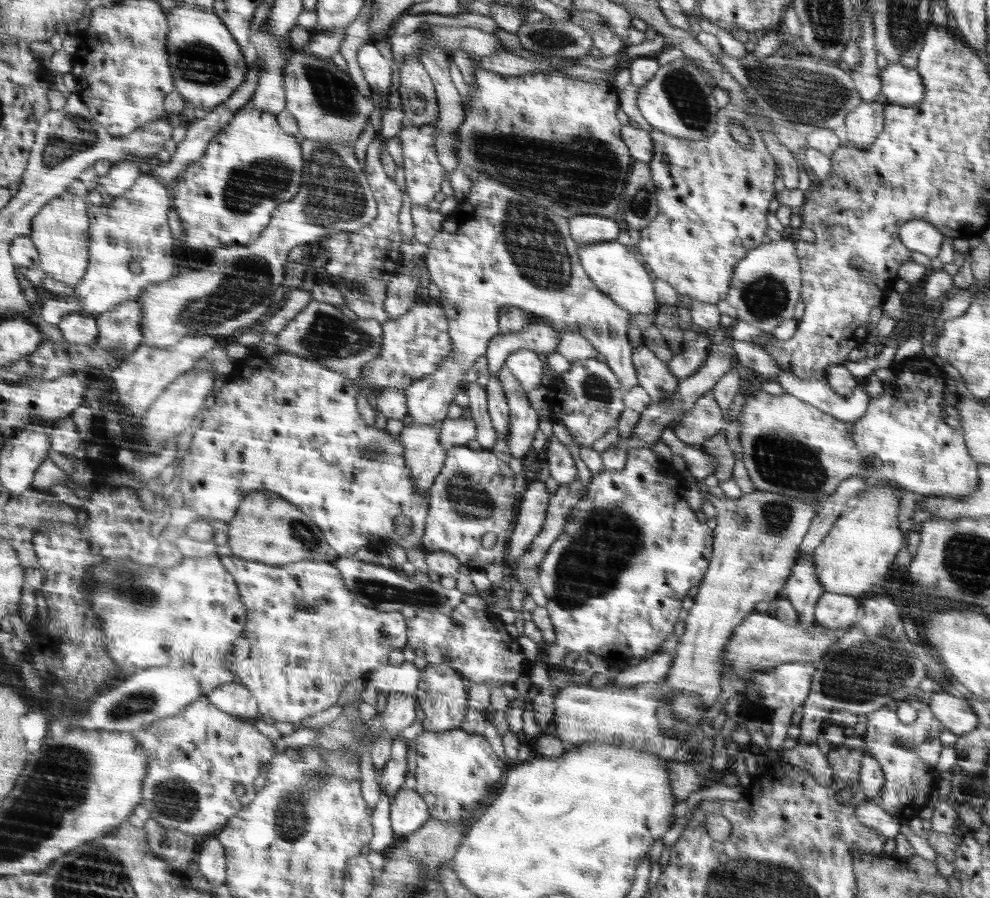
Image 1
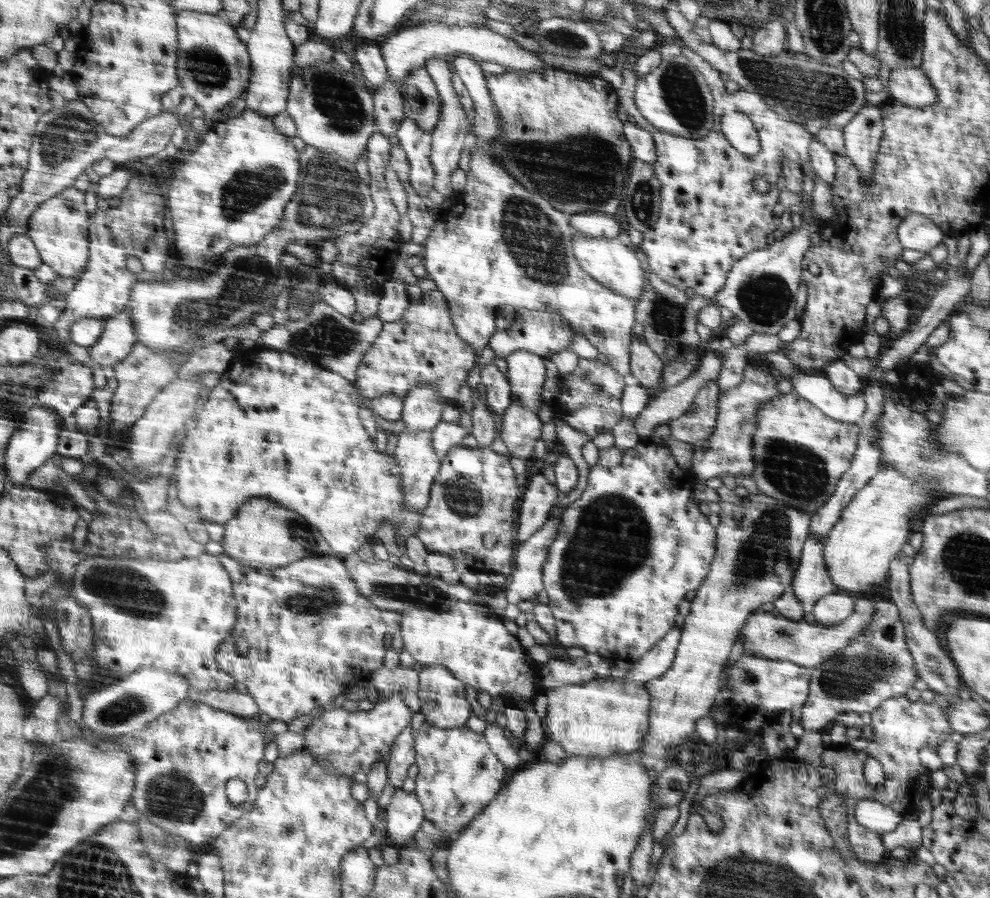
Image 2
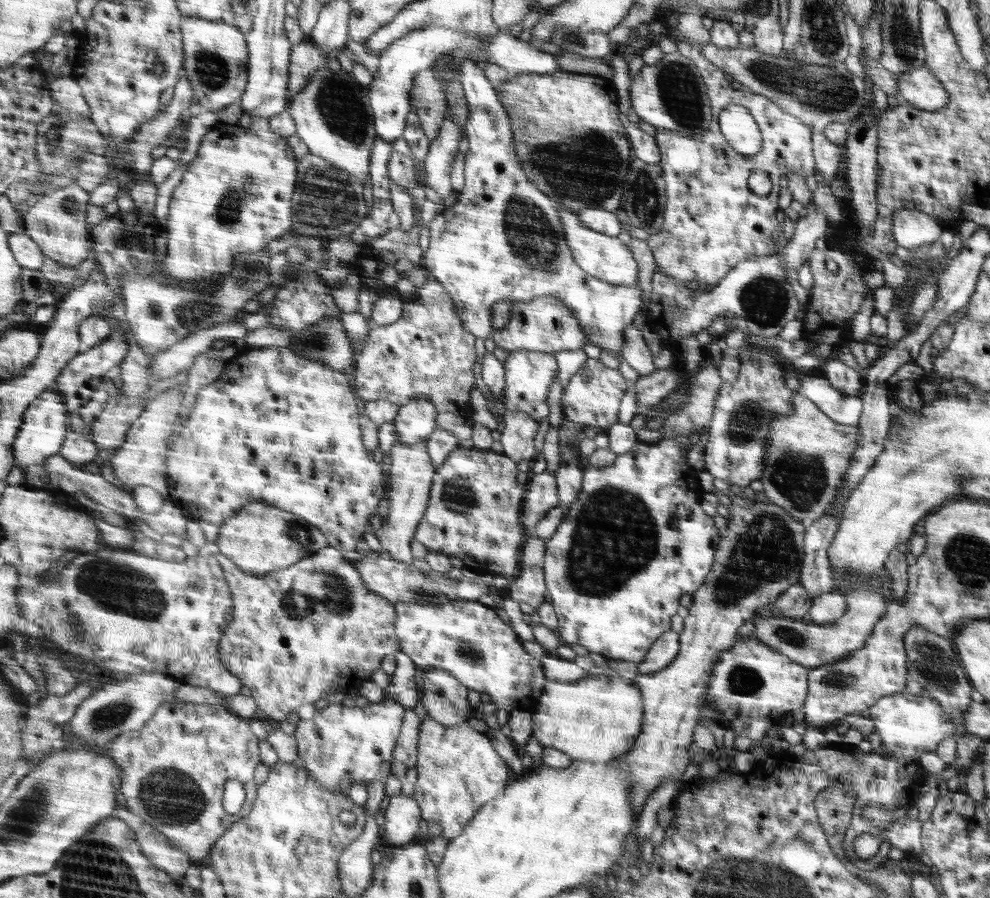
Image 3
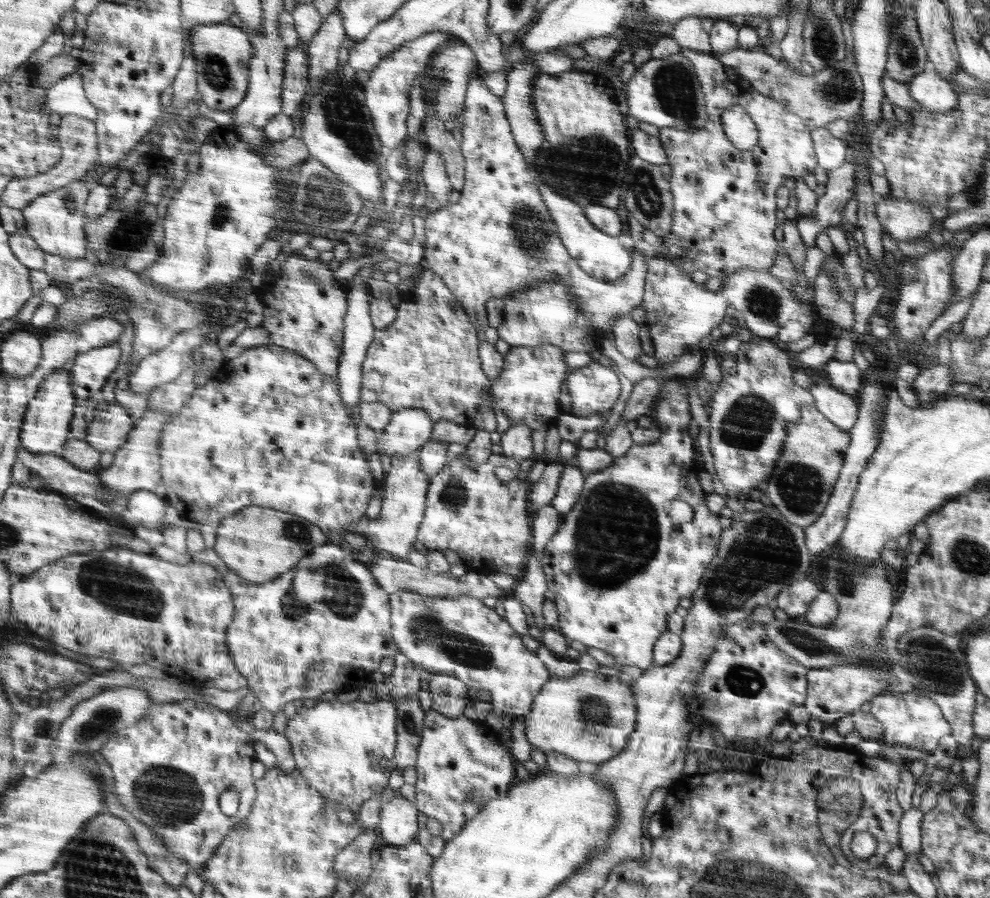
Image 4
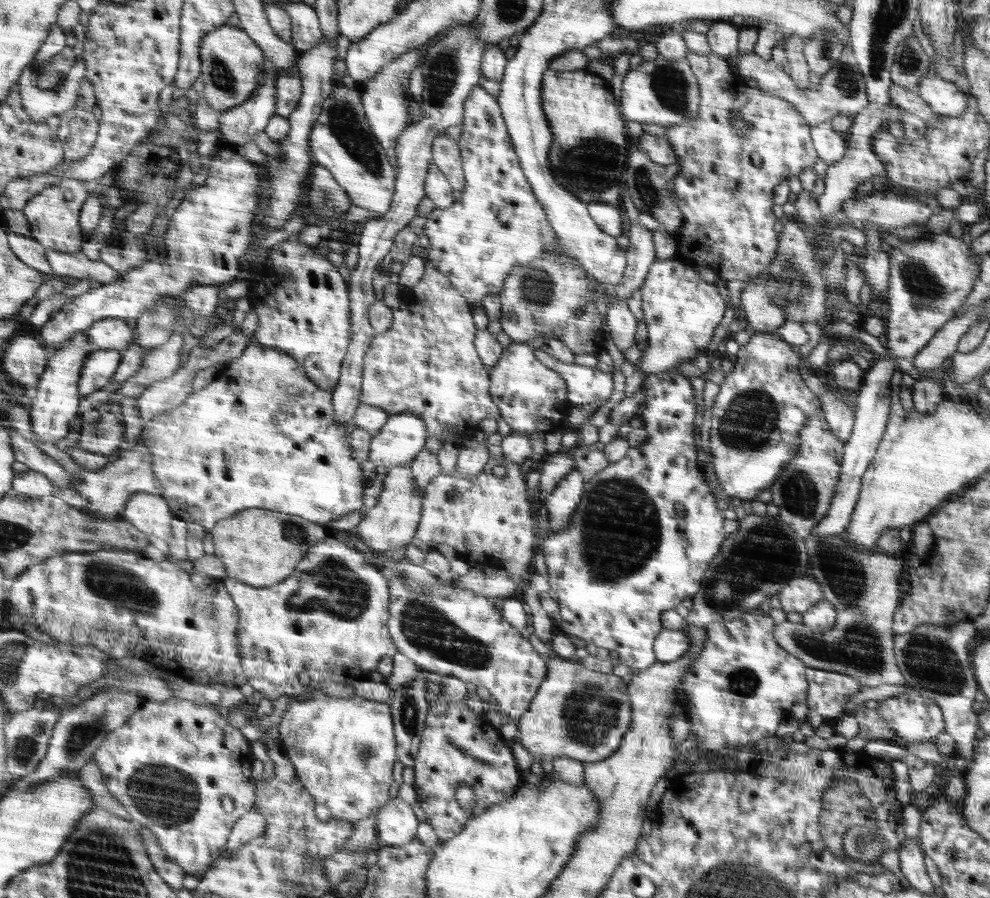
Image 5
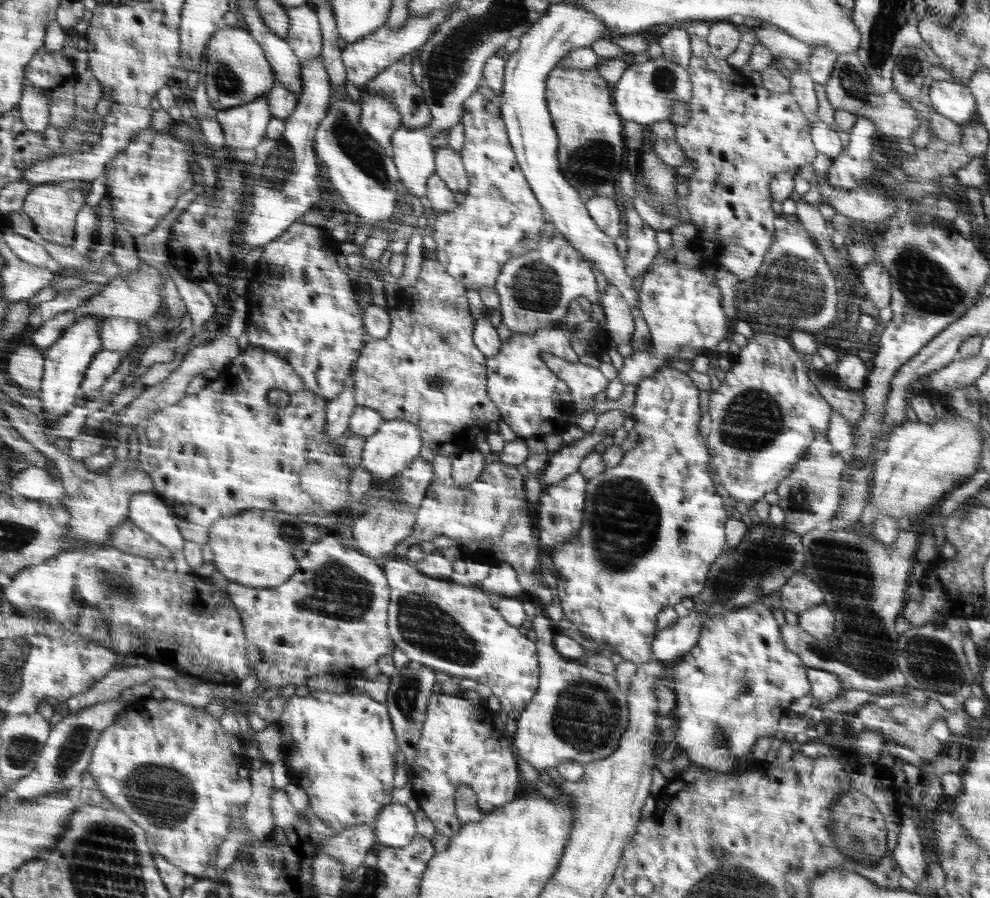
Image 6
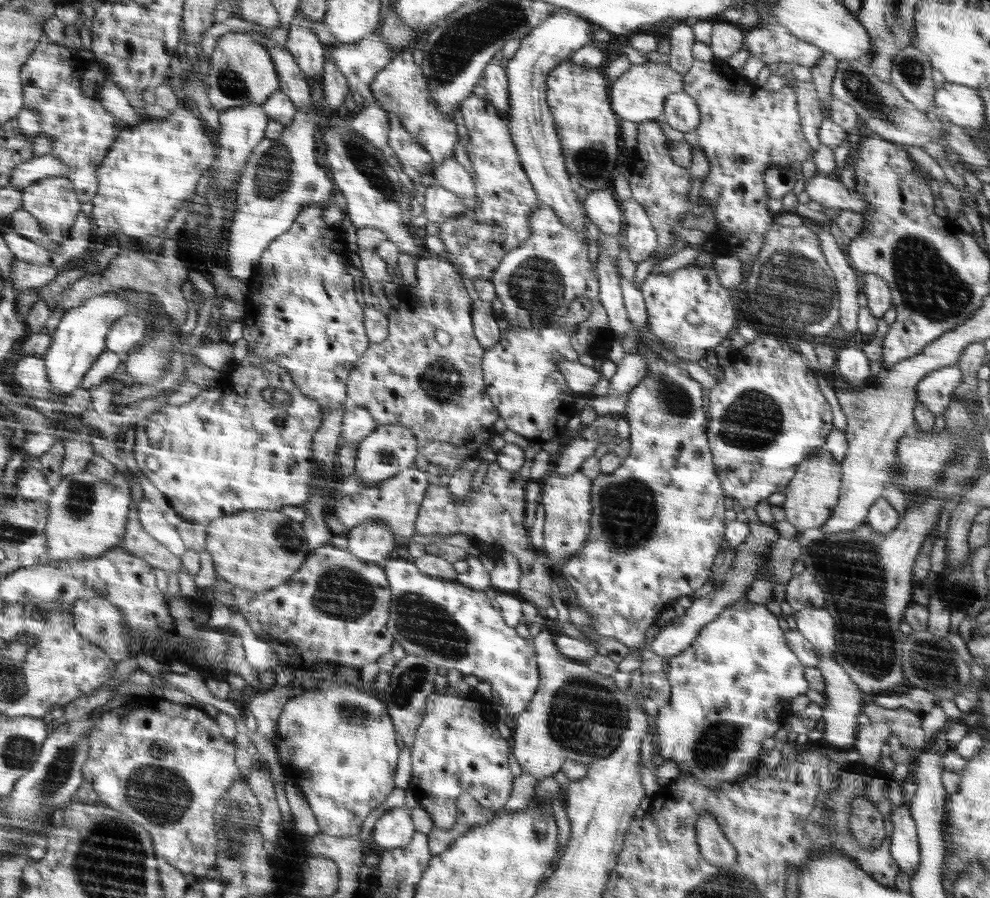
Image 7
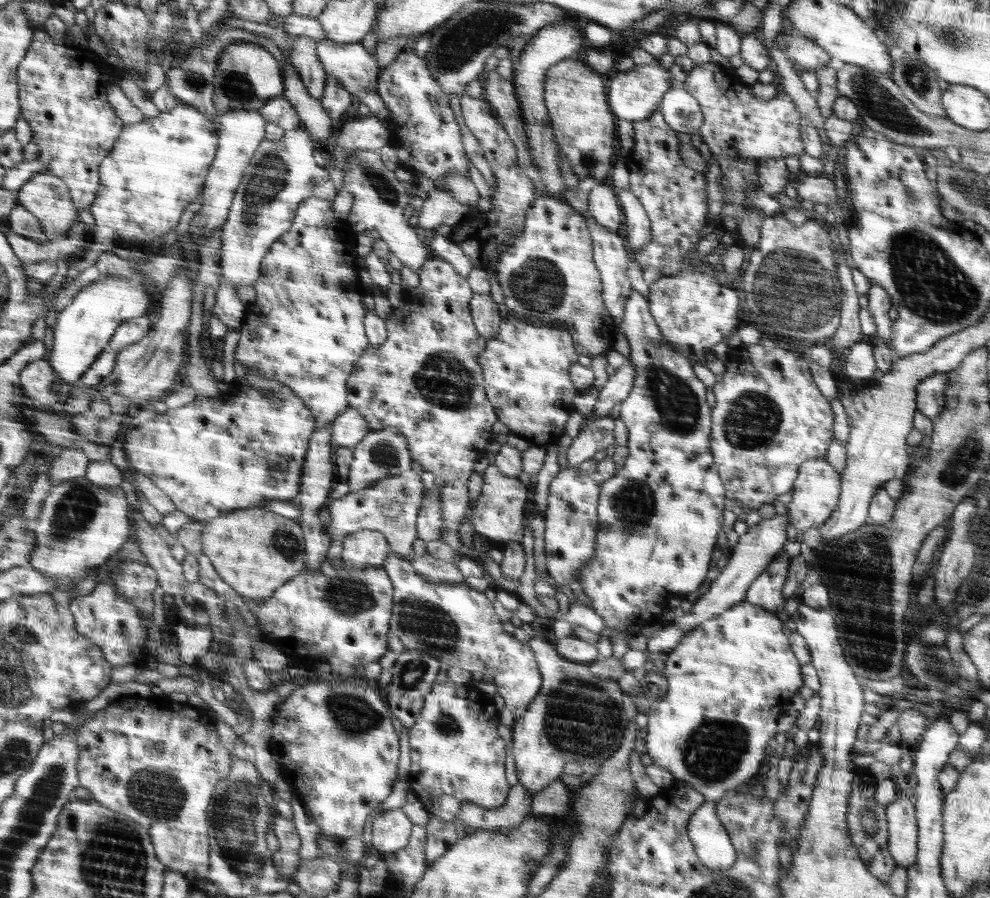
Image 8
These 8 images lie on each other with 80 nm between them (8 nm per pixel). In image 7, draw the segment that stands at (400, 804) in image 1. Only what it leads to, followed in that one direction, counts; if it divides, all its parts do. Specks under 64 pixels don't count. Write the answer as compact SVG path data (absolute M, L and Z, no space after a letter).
M404 806L388 809L378 820L371 831L372 840L380 848L402 849L415 833L409 809Z

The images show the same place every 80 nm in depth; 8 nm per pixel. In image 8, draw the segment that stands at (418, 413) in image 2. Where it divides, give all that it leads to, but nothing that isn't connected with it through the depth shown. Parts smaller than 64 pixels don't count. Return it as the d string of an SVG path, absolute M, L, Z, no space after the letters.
M376 429L369 431L368 436L353 448L353 459L349 468L347 483L350 486L350 493L358 492L376 485L378 481L385 478L406 473L411 470L413 457L410 455L405 435L398 429Z

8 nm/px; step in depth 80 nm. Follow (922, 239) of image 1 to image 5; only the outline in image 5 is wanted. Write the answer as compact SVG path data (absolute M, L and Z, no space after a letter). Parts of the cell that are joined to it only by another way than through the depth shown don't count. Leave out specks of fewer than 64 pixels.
M897 191L892 194L872 192L864 198L854 196L842 203L840 211L850 220L870 221L892 230L927 225L928 219L933 216L927 204Z

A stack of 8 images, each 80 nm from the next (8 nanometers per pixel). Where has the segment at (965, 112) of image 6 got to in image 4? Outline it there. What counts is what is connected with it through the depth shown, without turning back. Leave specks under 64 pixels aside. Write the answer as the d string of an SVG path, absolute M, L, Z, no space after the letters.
M932 63L930 68L915 74L906 85L910 96L922 109L941 113L956 108L957 96L954 89L935 71Z

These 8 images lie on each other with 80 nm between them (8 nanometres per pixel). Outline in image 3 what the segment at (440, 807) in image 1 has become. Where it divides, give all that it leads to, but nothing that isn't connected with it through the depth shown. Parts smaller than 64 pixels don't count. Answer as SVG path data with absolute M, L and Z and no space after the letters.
M427 714L419 727L417 747L417 761L414 766L416 783L414 794L411 796L414 797L414 800L417 800L421 810L421 818L427 822L440 824L442 826L441 836L445 839L456 838L486 804L490 804L491 801L500 797L508 787L510 768L494 752L490 738L468 726L466 721L456 726L444 726L434 721Z

